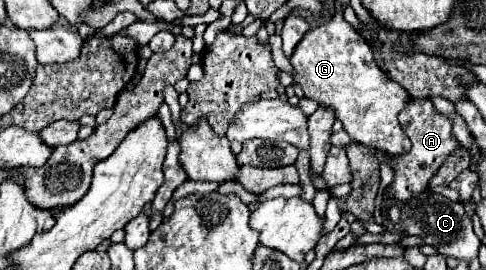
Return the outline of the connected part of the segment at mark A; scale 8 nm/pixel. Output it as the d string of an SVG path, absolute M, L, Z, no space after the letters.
M409 99L405 109L397 115L403 131L407 133L411 141L411 151L393 157L391 169L395 171L395 177L387 189L387 195L399 201L409 201L413 195L419 195L427 189L431 177L439 171L439 167L445 163L445 159L459 147L459 141L453 135L453 123L449 117L441 115L431 99Z

